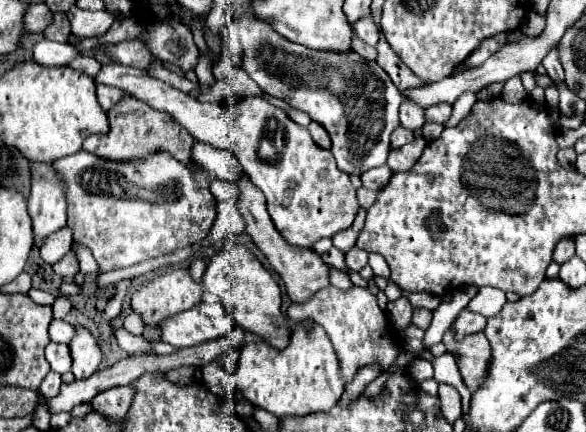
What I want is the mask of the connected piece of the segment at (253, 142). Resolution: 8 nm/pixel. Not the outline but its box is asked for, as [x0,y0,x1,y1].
[95,63,359,247]

